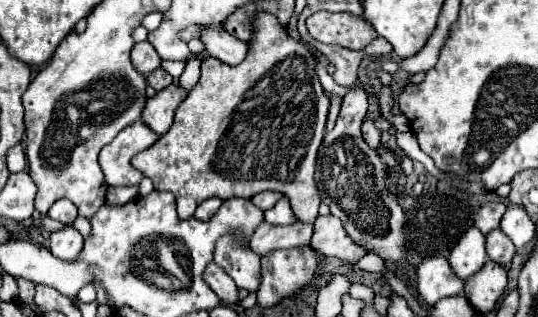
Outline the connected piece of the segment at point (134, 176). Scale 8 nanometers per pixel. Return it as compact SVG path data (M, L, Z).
M142 120L124 128L114 142L104 146L100 152L100 166L106 182L110 186L138 186L144 176L130 166L130 158L150 148L156 140L158 134L154 134Z

